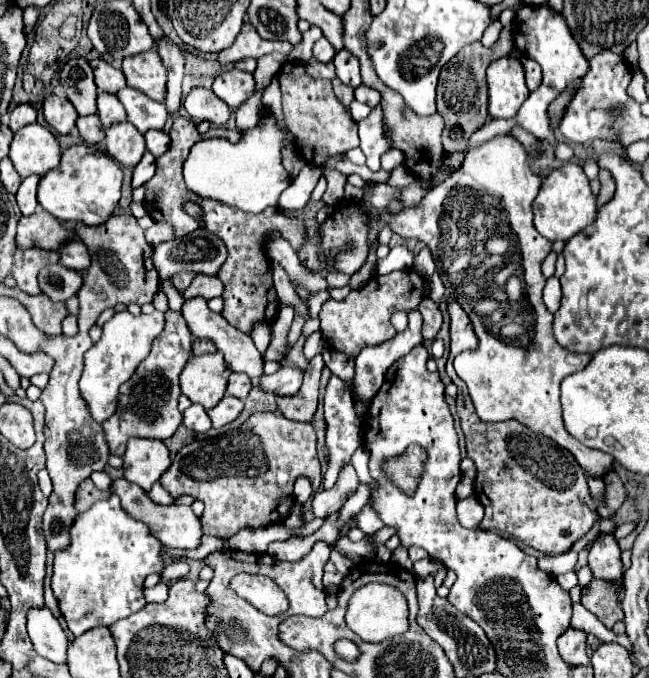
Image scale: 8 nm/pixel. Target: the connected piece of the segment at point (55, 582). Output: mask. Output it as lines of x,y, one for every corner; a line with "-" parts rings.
116,494
106,500
96,502
86,512
80,512
70,526
70,544
64,550
58,550
54,556
54,574
52,574
52,592
58,600
62,616
68,622
68,628
74,636
84,634
96,626
110,626
122,618
144,608
144,578
152,572
162,572
162,544
150,532
150,528
134,520
122,506

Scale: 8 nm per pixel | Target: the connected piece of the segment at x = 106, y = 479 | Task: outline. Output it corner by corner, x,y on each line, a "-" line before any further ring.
96,471
91,474
90,478
94,482
97,488
101,490
110,490
112,479
104,471

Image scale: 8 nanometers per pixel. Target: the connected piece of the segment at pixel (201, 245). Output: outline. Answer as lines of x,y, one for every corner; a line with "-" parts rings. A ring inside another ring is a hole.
194,230
154,248
154,266
160,278
172,278
186,270
216,276
226,258
226,244
208,230

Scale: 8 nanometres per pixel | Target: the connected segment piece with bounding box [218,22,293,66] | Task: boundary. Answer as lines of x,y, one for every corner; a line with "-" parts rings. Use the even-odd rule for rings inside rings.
246,22
242,26
240,34
236,36
236,42
218,54
218,62
222,66
226,66
226,64
232,64
232,62
242,60
242,58
260,58
268,52
279,52
287,57
292,49
293,45
285,40
274,40
274,42
262,40
256,34
256,28
250,22

